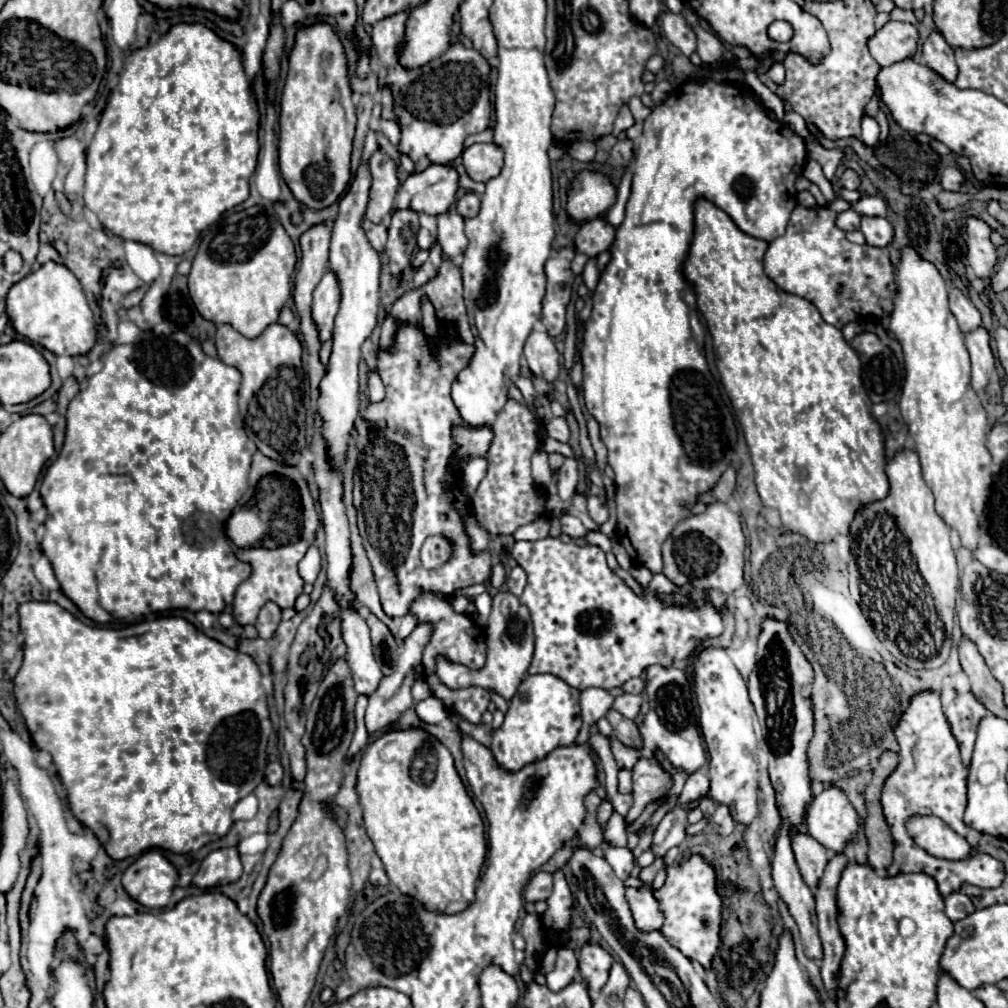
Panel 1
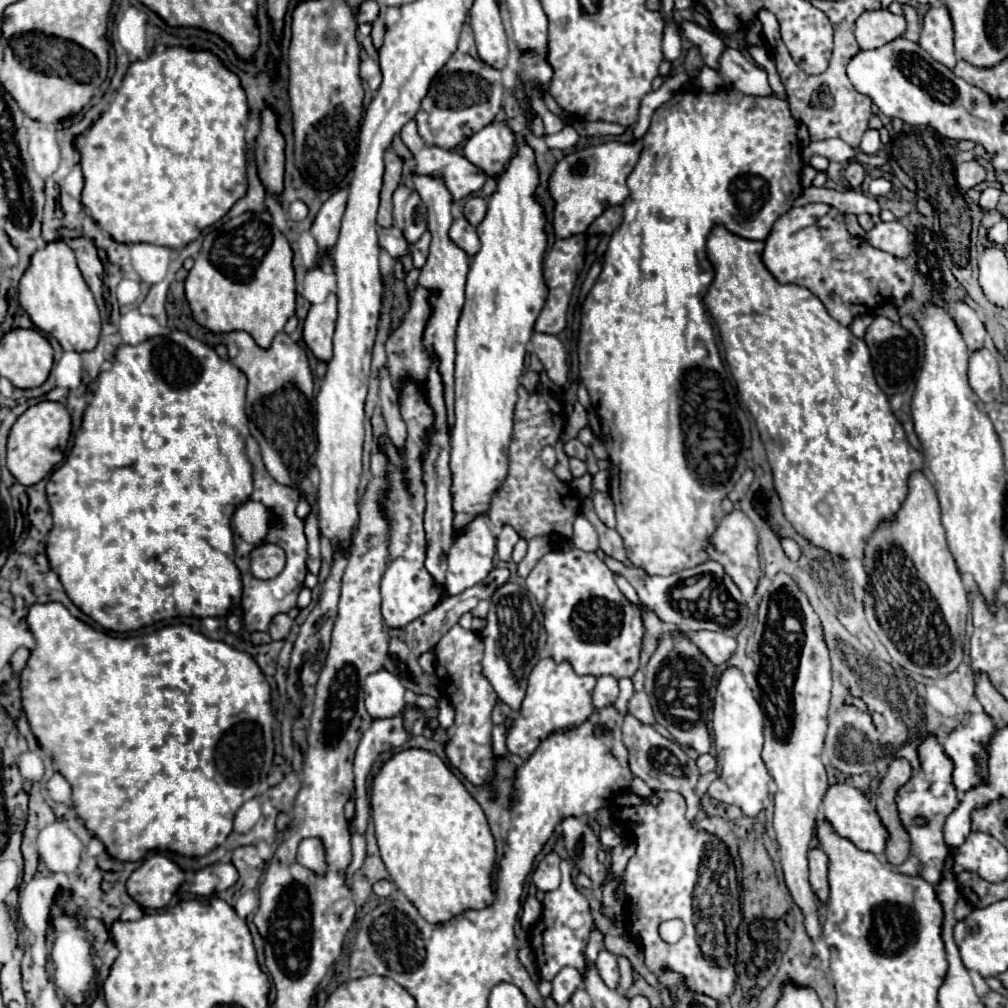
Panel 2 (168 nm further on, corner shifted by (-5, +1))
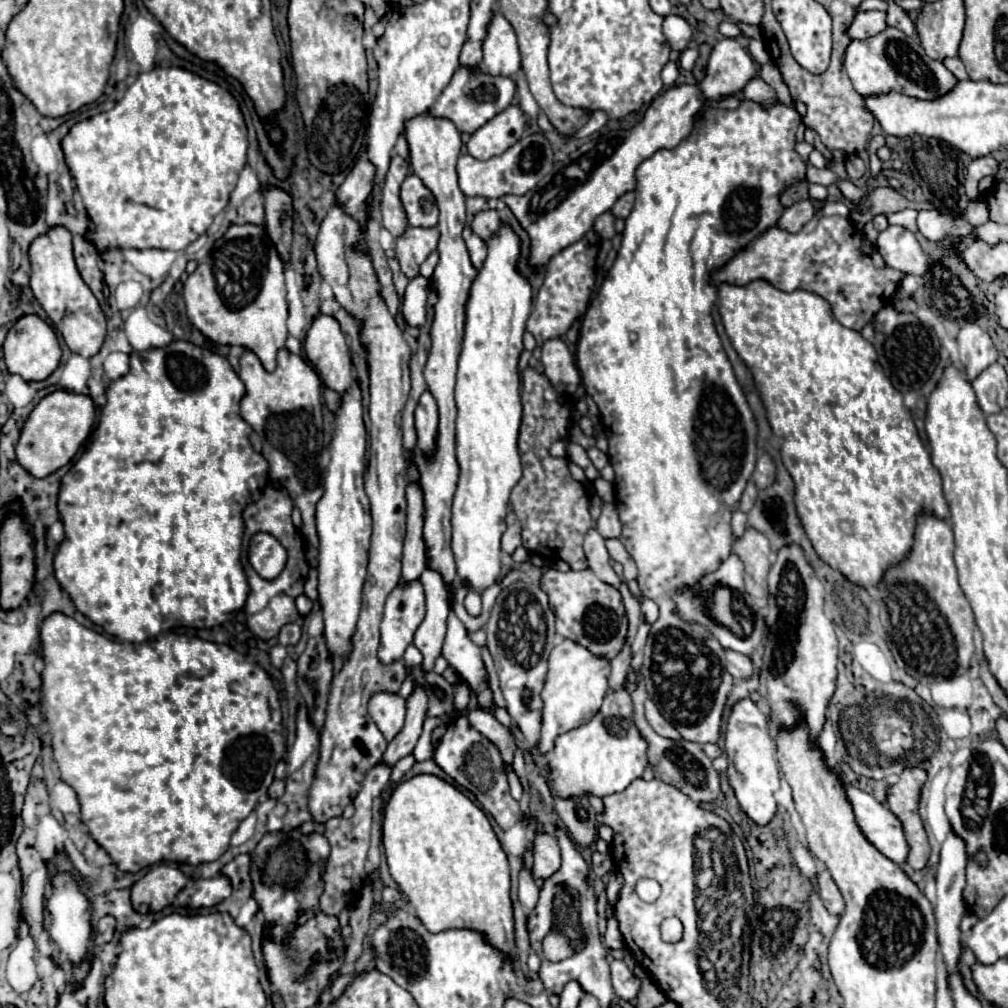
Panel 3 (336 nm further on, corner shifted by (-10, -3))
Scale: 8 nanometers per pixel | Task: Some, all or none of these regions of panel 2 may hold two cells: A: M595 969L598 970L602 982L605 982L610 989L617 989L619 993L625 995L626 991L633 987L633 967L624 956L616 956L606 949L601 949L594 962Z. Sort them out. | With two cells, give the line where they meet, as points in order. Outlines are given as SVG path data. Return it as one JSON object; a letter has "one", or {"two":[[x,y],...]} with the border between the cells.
{"A":{"two":[[618,957],[619,978],[617,988]]}}

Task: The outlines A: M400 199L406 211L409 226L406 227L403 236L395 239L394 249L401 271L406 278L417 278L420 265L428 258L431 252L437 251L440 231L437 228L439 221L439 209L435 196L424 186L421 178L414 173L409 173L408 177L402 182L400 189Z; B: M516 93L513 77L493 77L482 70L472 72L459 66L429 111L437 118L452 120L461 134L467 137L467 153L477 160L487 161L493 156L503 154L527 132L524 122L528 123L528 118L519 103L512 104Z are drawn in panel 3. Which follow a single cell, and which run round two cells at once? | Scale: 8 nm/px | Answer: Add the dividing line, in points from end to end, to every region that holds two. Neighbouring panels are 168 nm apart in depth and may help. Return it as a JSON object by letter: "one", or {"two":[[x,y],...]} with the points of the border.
{"A":{"two":[[409,225],[421,227],[436,226]]},"B":{"two":[[512,104],[496,113],[467,137]]}}

